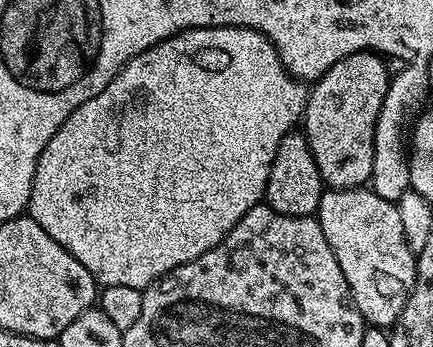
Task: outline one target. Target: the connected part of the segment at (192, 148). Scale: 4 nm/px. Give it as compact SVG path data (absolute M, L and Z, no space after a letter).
M188 28L186 32L176 32L128 60L119 74L115 74L99 94L95 94L95 98L83 102L83 106L79 106L69 115L67 122L59 126L51 142L43 146L43 154L39 154L27 215L39 222L39 226L43 226L43 230L63 246L63 250L83 262L98 285L135 286L144 290L163 274L175 270L175 266L183 266L183 262L207 254L207 250L217 245L233 229L235 222L247 214L247 210L264 201L275 150L279 150L283 137L294 131L296 124L293 123L302 119L306 99L306 85L290 76L275 46L262 32L250 28Z

